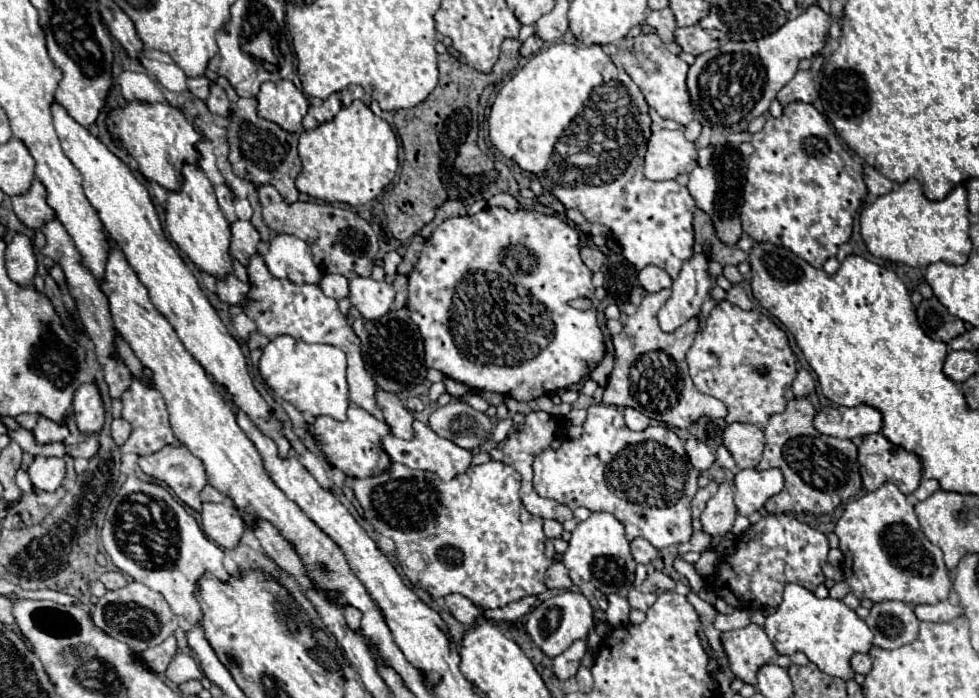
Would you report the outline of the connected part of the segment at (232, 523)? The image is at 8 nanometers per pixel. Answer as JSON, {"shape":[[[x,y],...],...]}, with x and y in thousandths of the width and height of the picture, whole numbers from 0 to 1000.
{"shape":[[[233,718],[208,721],[206,755],[217,775],[231,787],[243,784],[247,766],[251,764],[251,749],[247,746],[247,738]]]}

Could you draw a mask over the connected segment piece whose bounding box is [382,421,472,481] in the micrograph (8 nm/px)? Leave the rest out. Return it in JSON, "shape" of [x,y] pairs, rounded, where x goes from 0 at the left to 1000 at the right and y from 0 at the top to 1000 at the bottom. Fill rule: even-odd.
{"shape":[[[423,603],[423,617],[425,617],[425,623],[423,623],[421,632],[413,632],[413,629],[407,629],[402,623],[396,623],[396,626],[390,629],[390,638],[392,638],[392,643],[394,643],[394,649],[398,652],[400,660],[411,663],[419,672],[441,675],[454,689],[460,689],[462,683],[466,683],[468,678],[474,678],[482,666],[482,649],[478,643],[472,643],[466,635],[445,623],[437,609],[433,609],[429,603]]]}

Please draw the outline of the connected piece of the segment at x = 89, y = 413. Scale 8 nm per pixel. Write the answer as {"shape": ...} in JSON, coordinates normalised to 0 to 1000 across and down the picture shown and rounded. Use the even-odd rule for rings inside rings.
{"shape":[[[86,549],[76,563],[76,597],[82,617],[100,620],[106,609],[106,580],[98,549]]]}

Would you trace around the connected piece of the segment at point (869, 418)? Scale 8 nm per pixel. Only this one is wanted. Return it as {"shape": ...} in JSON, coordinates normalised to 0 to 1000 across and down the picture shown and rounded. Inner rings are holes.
{"shape":[[[846,580],[831,597],[831,612],[842,620],[856,629],[872,629],[876,623],[889,623],[897,620],[901,615],[901,595],[897,586],[878,580],[878,583],[858,583],[858,580]]]}

